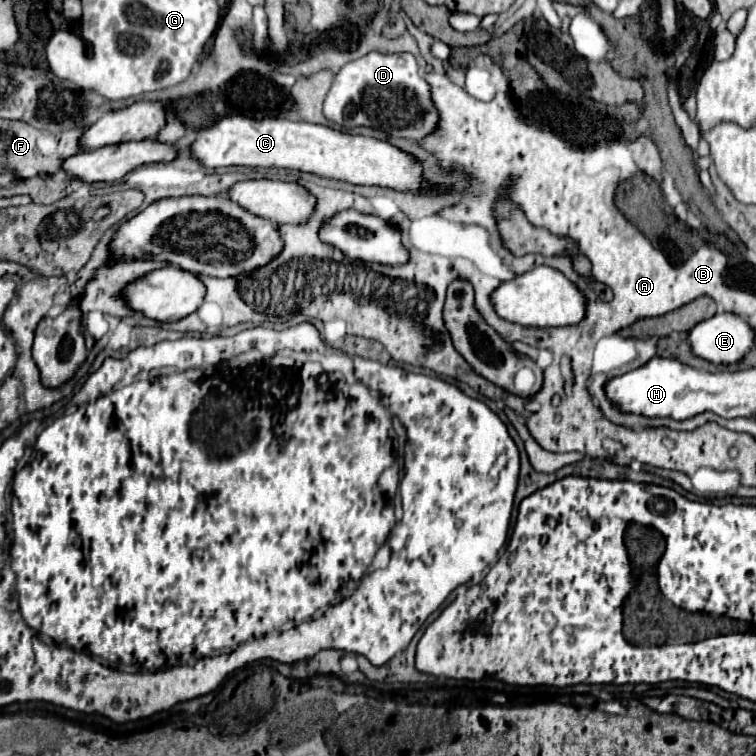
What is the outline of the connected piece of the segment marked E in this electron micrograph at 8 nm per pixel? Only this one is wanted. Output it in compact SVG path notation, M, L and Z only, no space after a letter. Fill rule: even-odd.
M721 313L687 331L691 351L709 363L737 363L753 347L753 327L735 313Z

